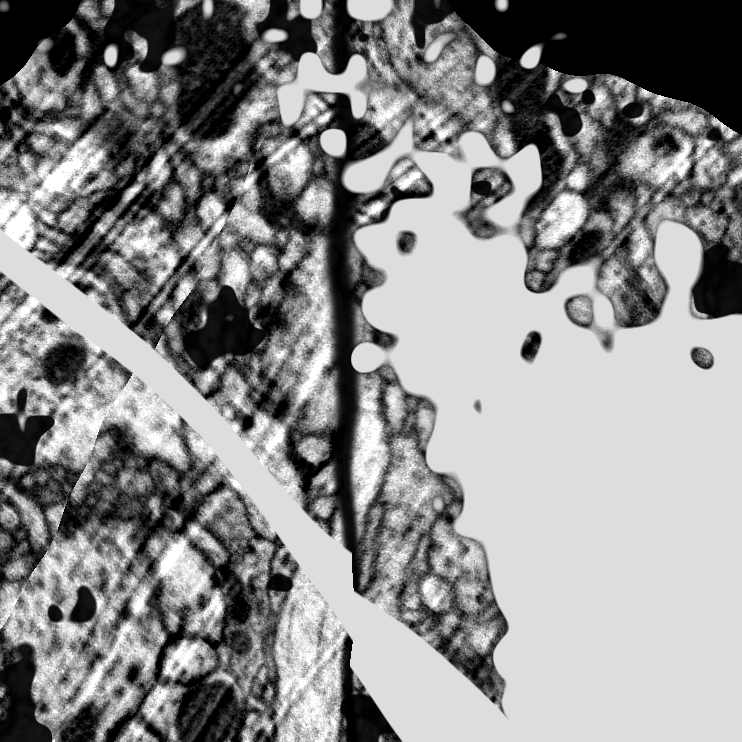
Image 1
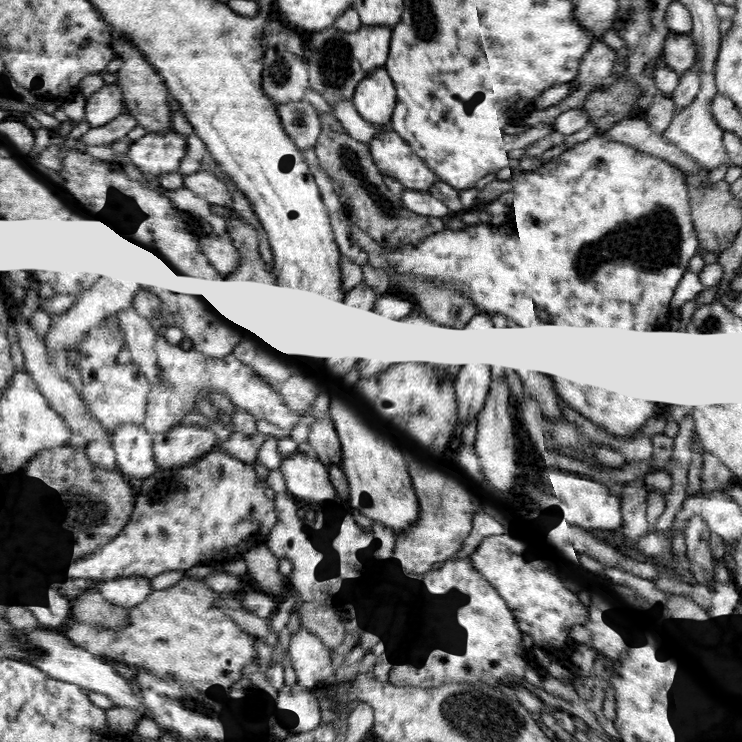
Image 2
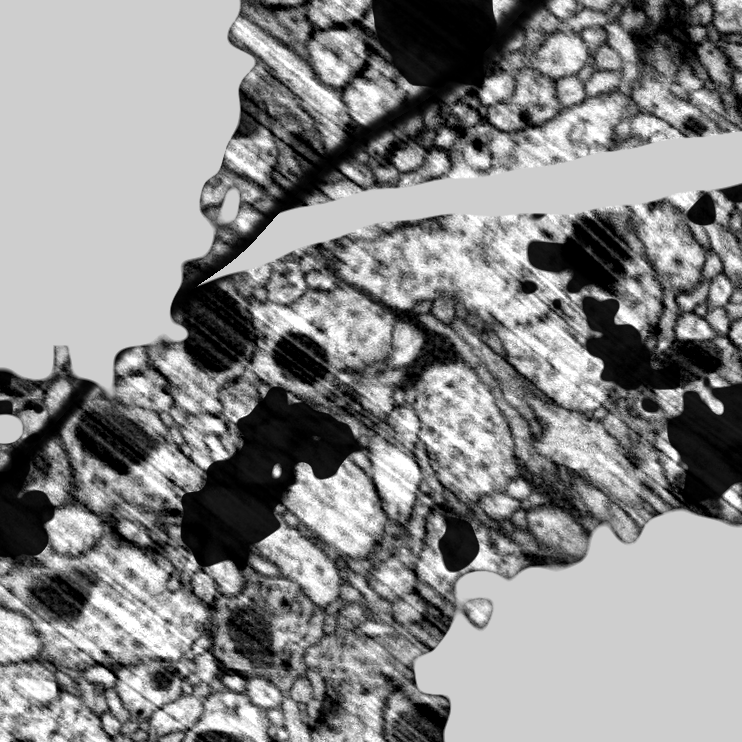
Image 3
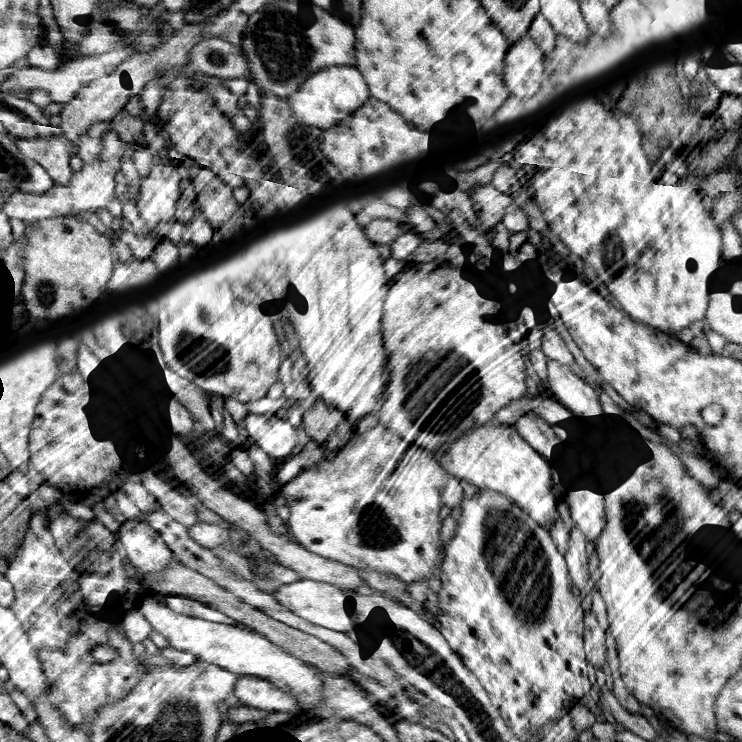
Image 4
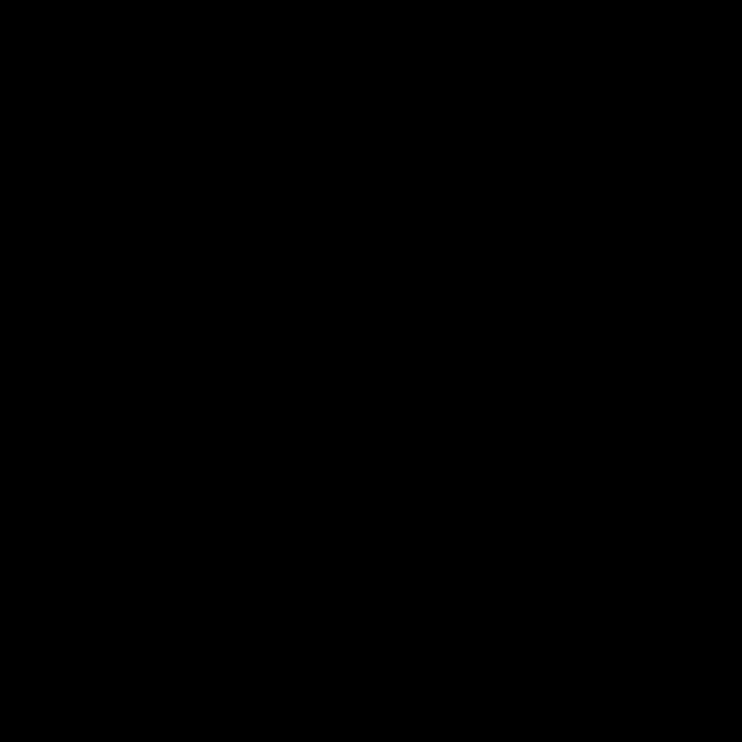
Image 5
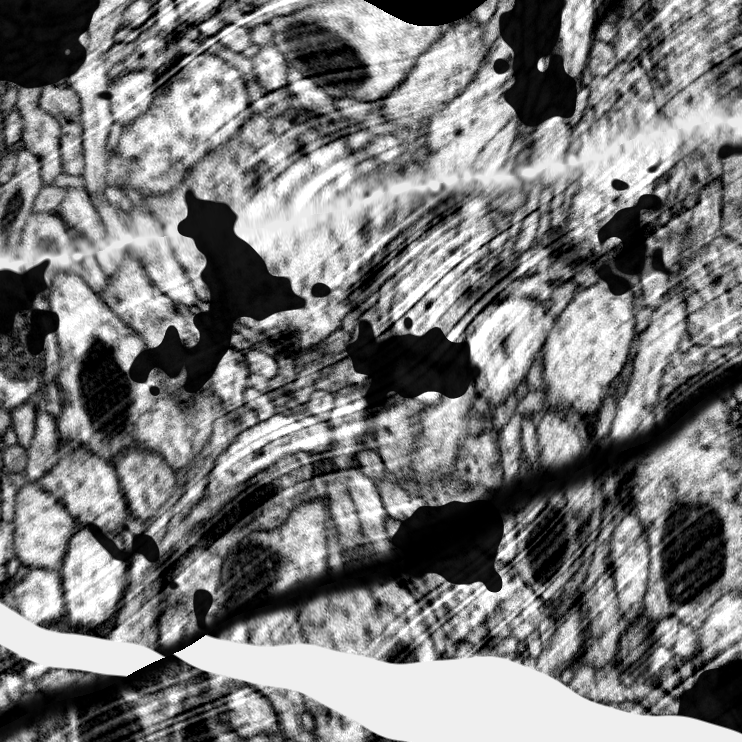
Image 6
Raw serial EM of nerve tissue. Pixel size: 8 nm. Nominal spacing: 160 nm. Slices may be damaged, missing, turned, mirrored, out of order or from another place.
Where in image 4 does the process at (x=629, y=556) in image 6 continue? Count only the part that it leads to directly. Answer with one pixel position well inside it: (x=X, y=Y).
(x=148, y=551)

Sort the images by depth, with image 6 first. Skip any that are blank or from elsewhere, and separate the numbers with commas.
6, 3, 2, 1, 4

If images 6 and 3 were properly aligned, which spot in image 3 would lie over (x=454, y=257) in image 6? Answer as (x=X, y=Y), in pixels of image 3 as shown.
(x=479, y=416)

